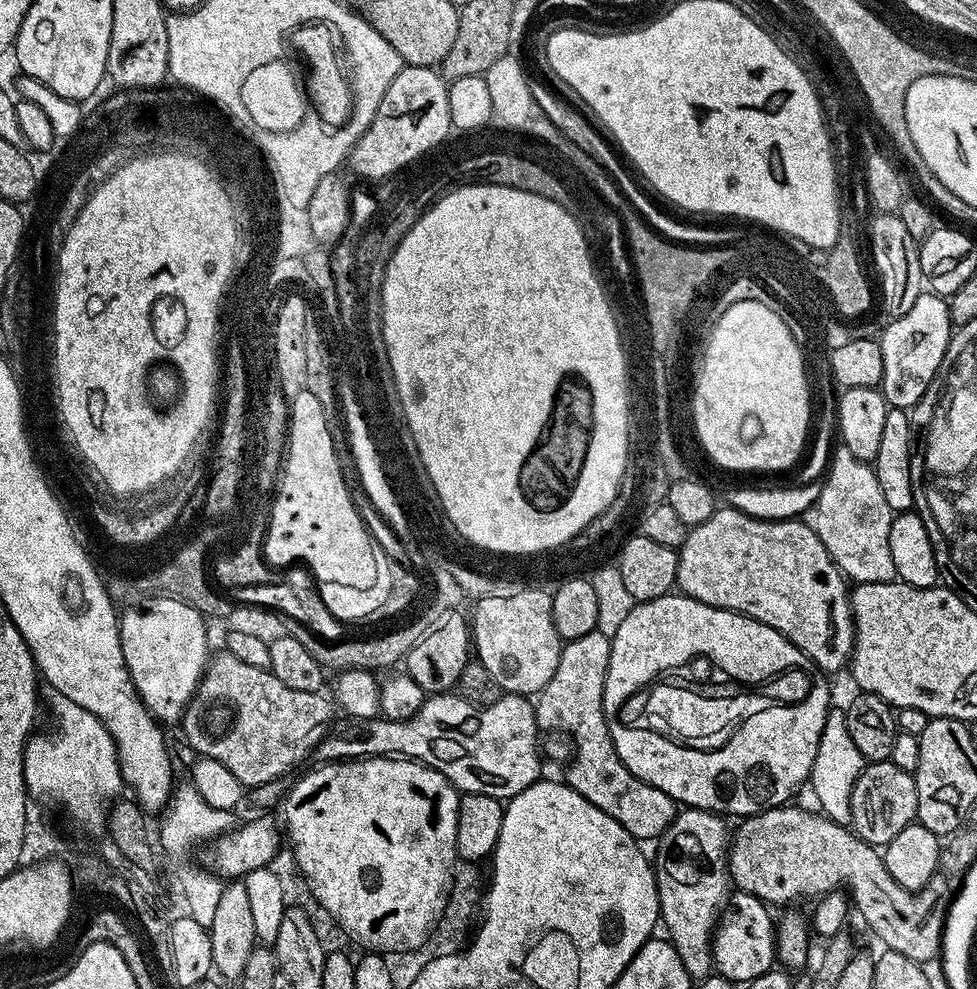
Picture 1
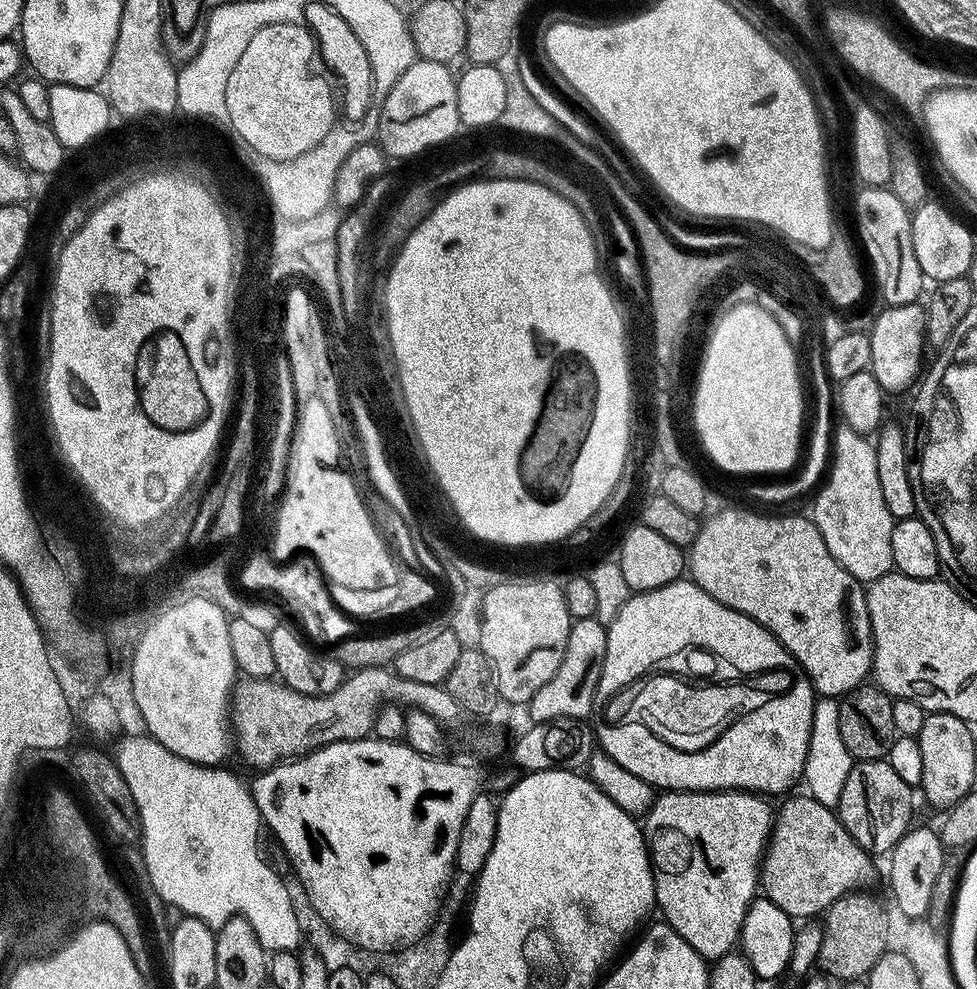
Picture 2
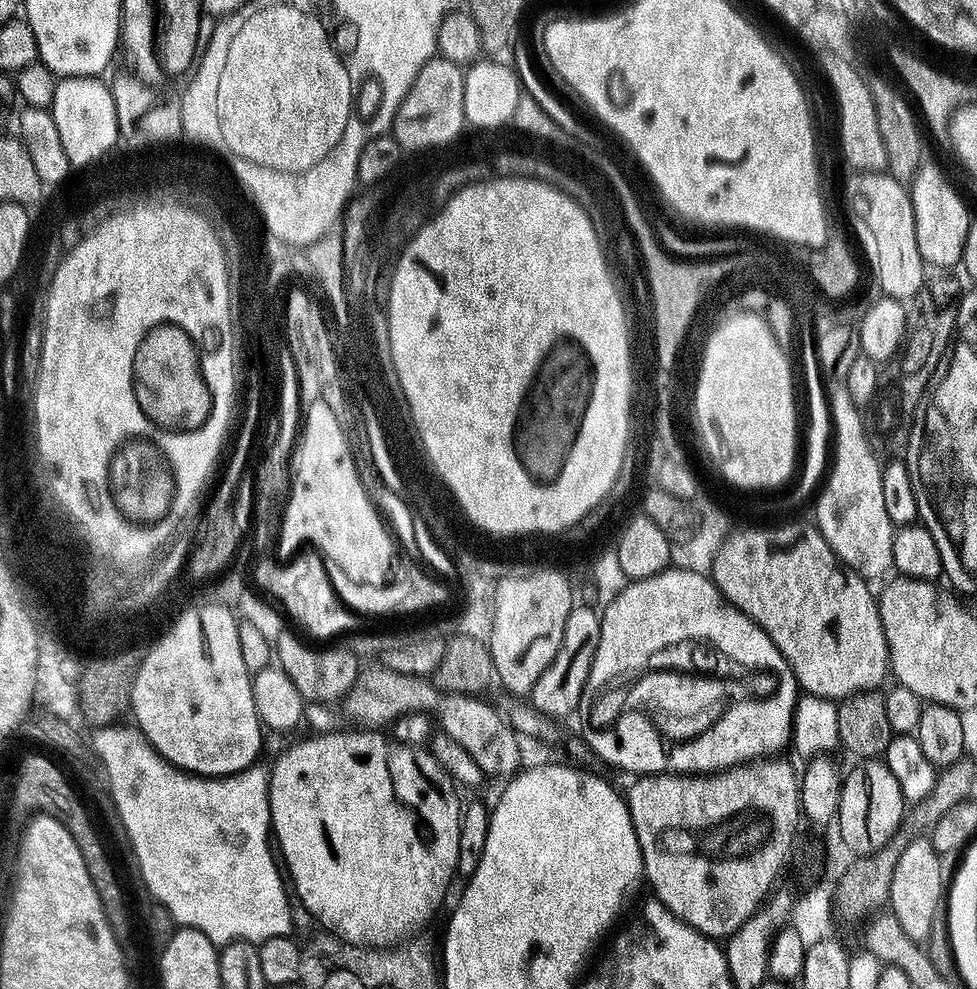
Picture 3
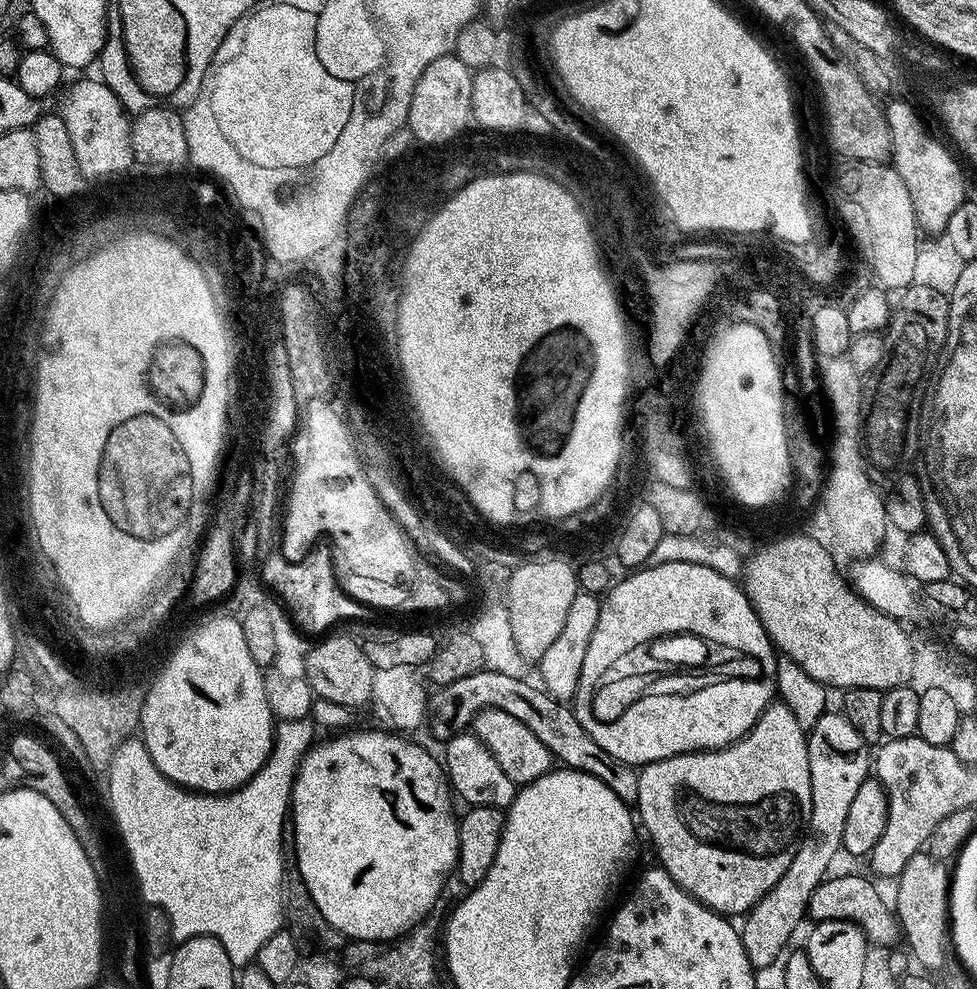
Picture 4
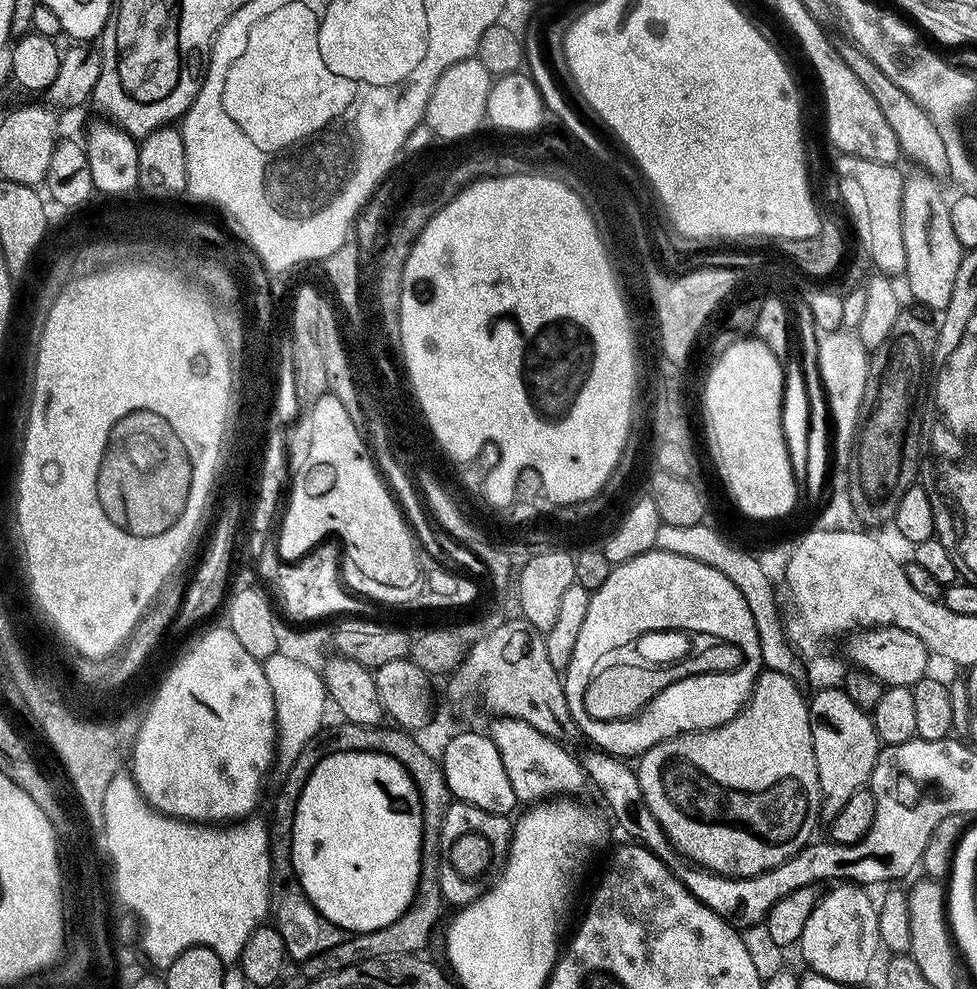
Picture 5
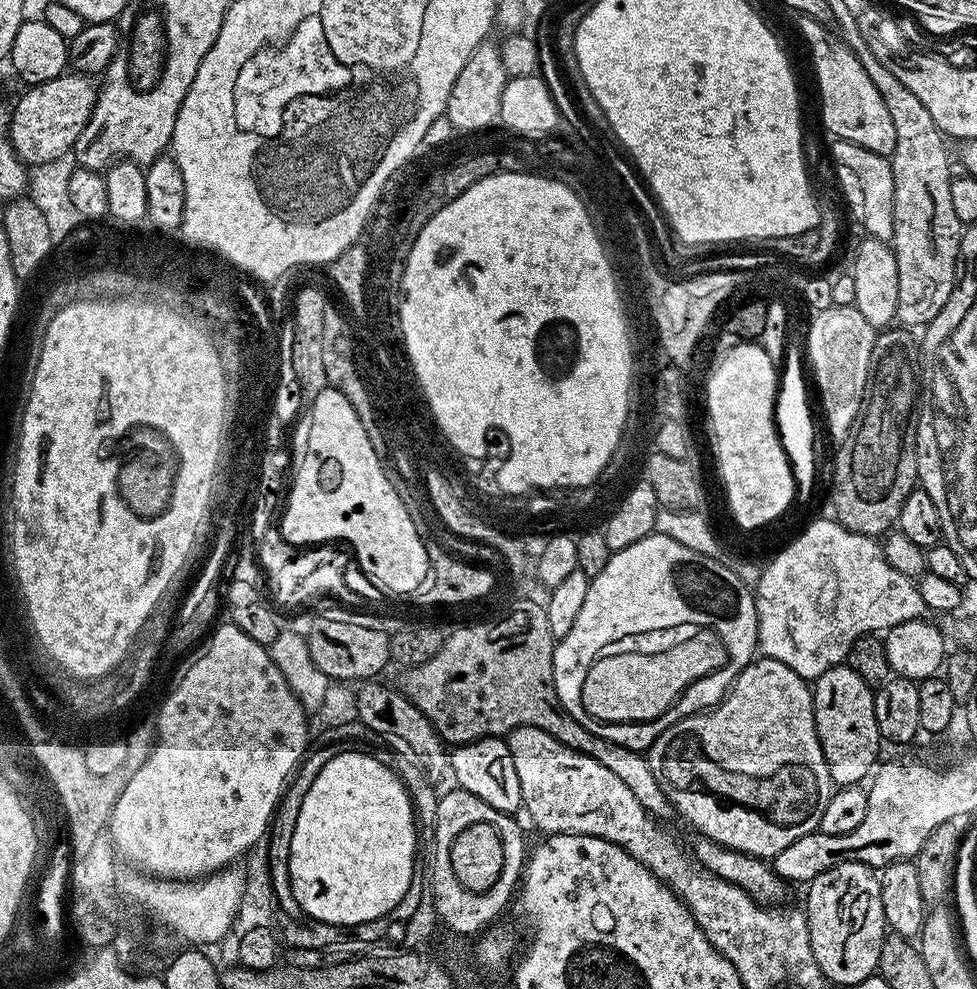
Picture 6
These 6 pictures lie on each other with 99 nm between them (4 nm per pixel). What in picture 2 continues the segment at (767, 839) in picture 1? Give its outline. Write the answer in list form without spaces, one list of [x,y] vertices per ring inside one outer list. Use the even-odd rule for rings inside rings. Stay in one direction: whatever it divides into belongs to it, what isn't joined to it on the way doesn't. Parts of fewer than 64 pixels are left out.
[[[803,794],[803,796],[794,796],[788,799],[781,808],[777,809],[774,821],[773,821],[773,830],[772,834],[769,837],[769,842],[765,849],[765,855],[761,861],[760,866],[762,866],[762,874],[760,873],[760,886],[763,892],[763,895],[770,899],[772,903],[776,904],[778,908],[784,910],[788,916],[794,920],[799,920],[799,918],[806,918],[802,920],[808,920],[810,916],[816,914],[821,915],[825,913],[826,910],[831,907],[831,905],[840,897],[848,894],[859,891],[860,889],[869,887],[868,885],[874,878],[876,874],[876,868],[872,862],[873,857],[871,853],[865,851],[864,848],[858,846],[856,842],[850,837],[849,832],[840,822],[839,815],[831,808],[824,804],[820,804],[809,794]]]

